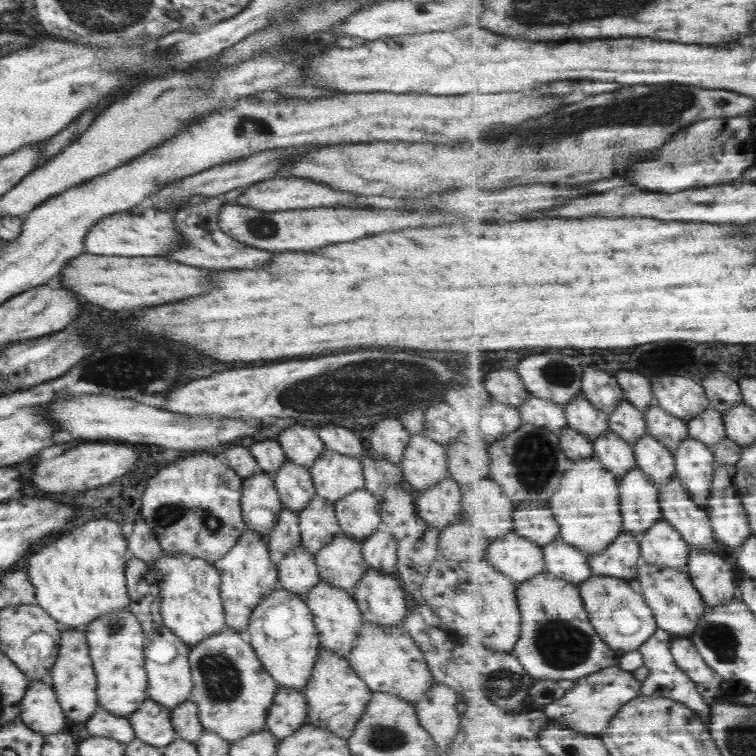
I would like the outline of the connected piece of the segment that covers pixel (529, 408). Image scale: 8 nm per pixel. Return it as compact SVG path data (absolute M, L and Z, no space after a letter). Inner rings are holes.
M531 393L520 410L526 422L531 422L542 429L550 429L560 434L570 428L566 407L547 398L540 398Z

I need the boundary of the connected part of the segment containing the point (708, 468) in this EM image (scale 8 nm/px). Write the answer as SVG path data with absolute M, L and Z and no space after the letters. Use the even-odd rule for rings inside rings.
M686 439L676 453L677 474L691 491L695 501L708 510L715 472L720 463L711 447L701 440Z

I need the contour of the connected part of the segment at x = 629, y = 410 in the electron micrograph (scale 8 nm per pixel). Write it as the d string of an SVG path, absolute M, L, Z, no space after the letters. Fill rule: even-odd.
M625 400L612 411L610 423L612 431L624 436L624 439L634 445L649 434L646 413L629 400Z

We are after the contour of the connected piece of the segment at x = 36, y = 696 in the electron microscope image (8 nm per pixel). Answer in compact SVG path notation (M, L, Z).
M49 679L30 680L20 701L19 719L44 737L58 734L68 726Z

